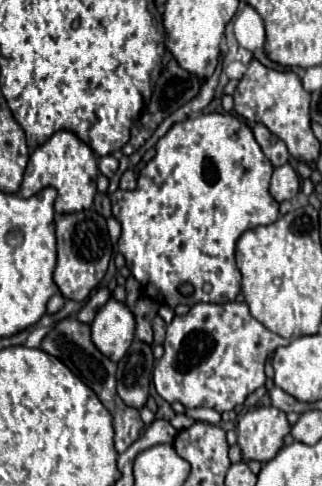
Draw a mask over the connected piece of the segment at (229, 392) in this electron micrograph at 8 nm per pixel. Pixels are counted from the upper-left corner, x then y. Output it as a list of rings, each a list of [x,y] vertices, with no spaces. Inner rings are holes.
[[[196,303],[190,309],[190,313],[176,315],[168,325],[164,355],[154,367],[154,387],[158,395],[168,403],[180,401],[190,409],[212,407],[218,413],[230,411],[234,407],[240,407],[250,393],[254,393],[258,387],[266,383],[264,375],[266,359],[280,345],[286,345],[286,341],[276,333],[268,333],[268,329],[250,315],[246,303],[224,303],[224,305]]]

